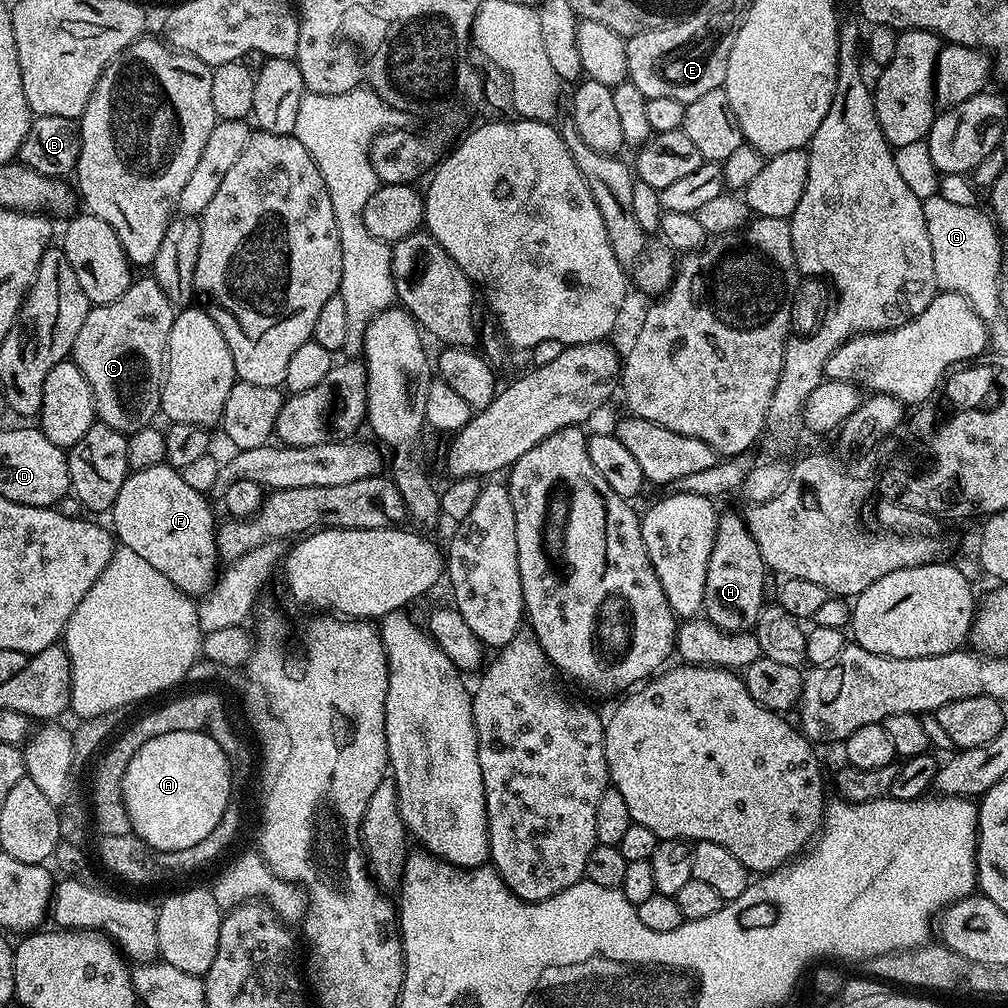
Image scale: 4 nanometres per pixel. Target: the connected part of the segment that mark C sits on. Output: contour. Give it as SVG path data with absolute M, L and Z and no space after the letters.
M155 278L147 279L133 279L126 294L122 294L122 298L114 302L89 307L86 322L82 330L78 330L78 338L72 347L71 359L75 360L76 365L86 374L86 380L90 382L96 403L97 421L125 434L149 427L155 421L152 419L160 412L170 326L177 314L177 309L162 286L158 286Z

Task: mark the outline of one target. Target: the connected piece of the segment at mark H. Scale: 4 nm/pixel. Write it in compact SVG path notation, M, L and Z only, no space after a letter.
M721 515L716 521L716 542L706 572L706 594L702 612L710 623L722 630L751 633L760 612L766 607L766 569L754 538L737 517L736 520L732 516Z

